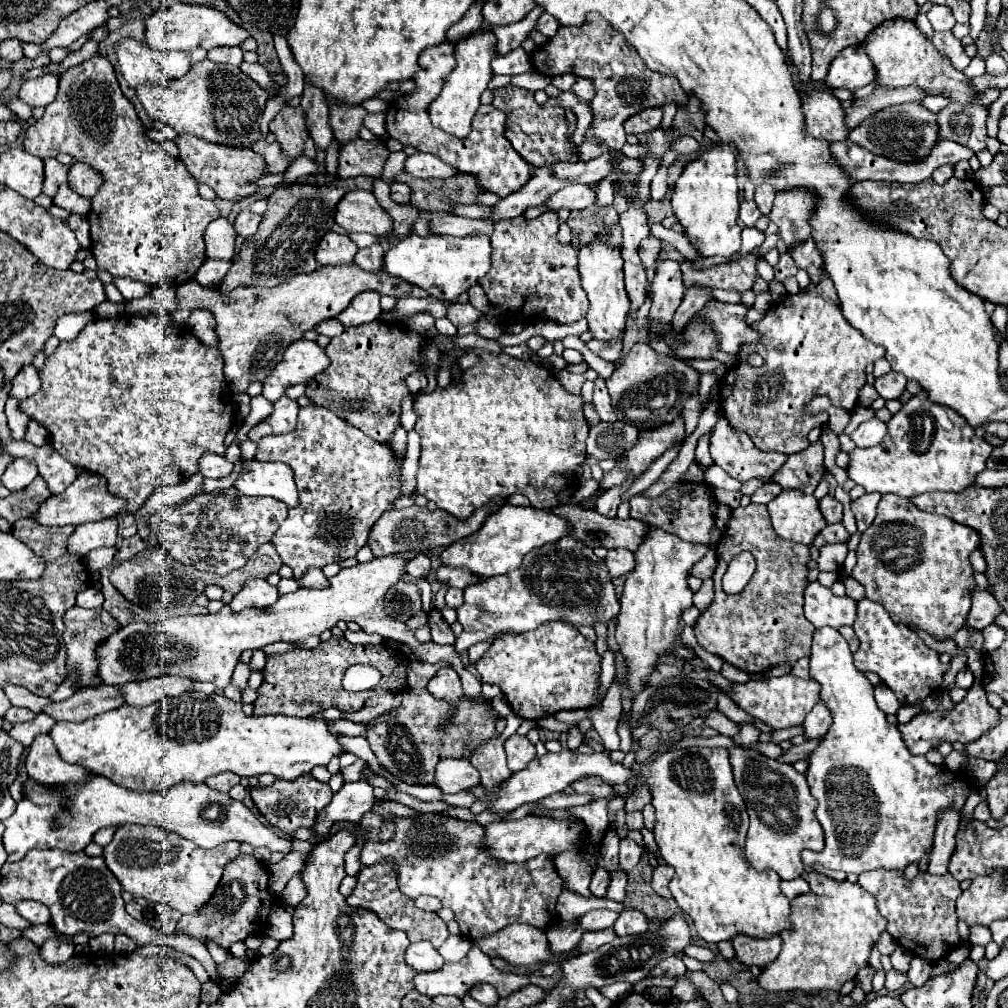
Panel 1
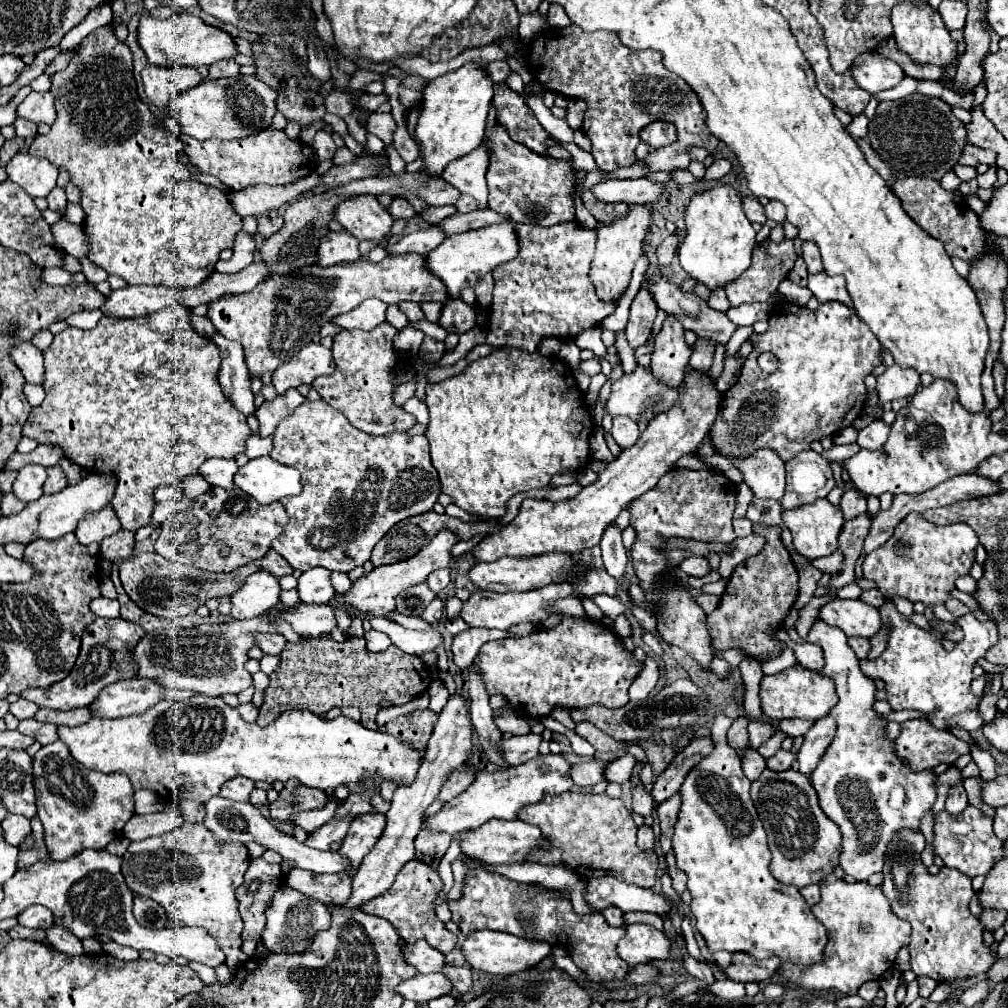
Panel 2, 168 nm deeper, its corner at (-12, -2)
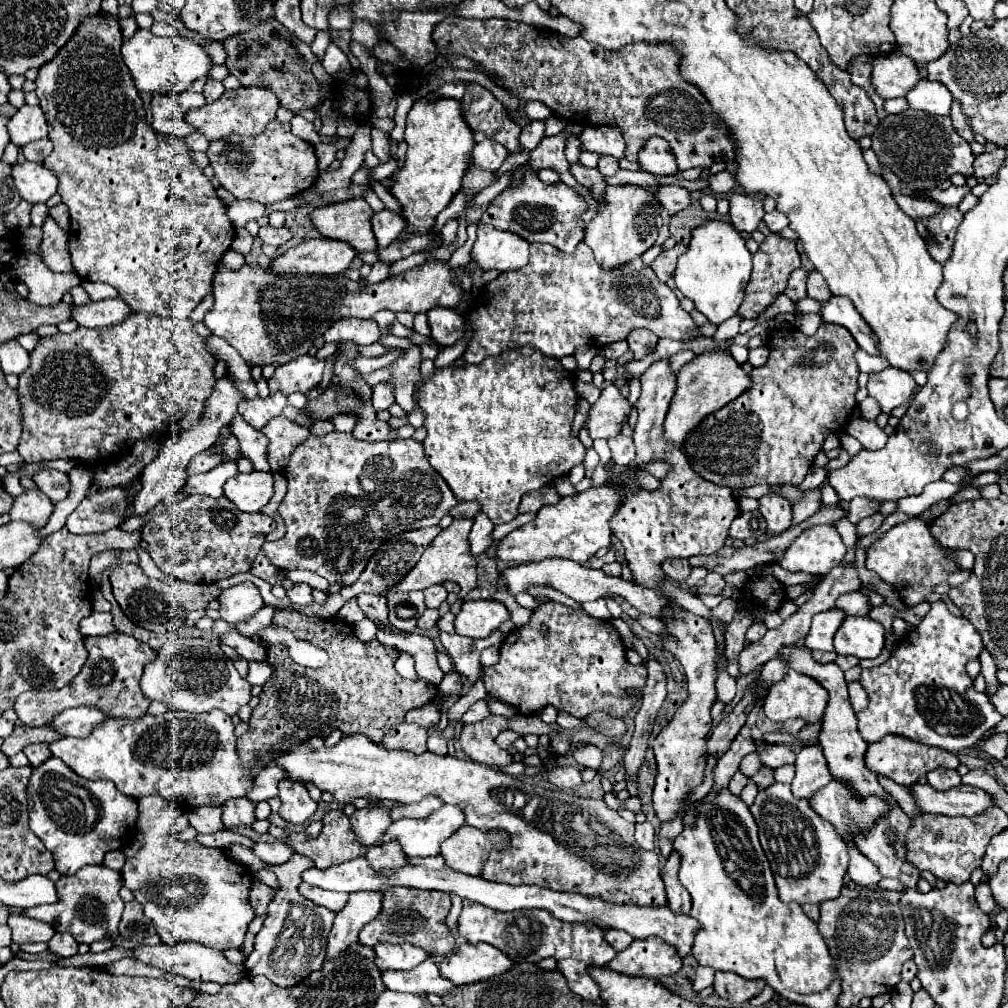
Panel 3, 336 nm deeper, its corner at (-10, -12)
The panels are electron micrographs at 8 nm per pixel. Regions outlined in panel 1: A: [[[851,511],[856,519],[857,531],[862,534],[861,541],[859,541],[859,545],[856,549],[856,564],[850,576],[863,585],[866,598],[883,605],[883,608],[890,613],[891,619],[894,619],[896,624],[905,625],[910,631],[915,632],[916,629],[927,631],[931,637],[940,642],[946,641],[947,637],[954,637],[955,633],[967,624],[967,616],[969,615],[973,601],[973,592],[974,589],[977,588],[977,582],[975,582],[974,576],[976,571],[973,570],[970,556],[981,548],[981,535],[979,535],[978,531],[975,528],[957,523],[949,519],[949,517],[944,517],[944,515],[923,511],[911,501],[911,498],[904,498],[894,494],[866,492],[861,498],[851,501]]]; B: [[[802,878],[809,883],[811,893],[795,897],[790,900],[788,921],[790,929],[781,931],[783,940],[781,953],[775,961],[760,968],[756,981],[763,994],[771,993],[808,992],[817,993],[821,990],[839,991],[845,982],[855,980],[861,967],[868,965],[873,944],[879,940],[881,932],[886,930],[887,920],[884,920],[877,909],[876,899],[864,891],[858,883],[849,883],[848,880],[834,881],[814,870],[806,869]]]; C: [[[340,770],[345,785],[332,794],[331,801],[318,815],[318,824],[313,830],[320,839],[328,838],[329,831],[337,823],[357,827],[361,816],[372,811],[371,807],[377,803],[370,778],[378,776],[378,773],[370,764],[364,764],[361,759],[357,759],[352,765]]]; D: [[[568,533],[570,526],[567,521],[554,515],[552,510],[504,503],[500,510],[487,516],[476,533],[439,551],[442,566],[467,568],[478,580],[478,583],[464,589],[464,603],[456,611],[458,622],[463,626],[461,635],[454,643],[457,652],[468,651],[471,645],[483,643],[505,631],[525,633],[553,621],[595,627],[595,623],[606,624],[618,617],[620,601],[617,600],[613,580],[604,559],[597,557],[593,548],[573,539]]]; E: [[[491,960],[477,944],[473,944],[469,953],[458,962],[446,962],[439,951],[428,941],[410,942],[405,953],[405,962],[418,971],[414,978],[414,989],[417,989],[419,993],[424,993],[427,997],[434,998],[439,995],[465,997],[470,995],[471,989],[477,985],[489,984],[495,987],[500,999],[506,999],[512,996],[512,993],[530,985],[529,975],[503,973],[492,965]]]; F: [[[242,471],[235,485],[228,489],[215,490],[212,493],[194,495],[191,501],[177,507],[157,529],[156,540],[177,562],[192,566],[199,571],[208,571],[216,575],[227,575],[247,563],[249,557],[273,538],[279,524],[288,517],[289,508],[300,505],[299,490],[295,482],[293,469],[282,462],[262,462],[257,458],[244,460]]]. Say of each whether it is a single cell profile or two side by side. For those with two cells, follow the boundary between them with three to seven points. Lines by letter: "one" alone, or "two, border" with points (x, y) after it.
A: two, border (882, 494), (876, 506), (875, 516), (863, 533)
B: one
C: two, border (364, 764), (361, 775), (357, 780), (345, 782)
D: two, border (567, 536), (533, 548), (518, 567), (509, 572), (478, 580)
E: two, border (446, 962), (437, 970), (418, 972)
F: two, border (234, 485), (243, 494), (250, 496), (272, 496), (281, 500), (289, 507)

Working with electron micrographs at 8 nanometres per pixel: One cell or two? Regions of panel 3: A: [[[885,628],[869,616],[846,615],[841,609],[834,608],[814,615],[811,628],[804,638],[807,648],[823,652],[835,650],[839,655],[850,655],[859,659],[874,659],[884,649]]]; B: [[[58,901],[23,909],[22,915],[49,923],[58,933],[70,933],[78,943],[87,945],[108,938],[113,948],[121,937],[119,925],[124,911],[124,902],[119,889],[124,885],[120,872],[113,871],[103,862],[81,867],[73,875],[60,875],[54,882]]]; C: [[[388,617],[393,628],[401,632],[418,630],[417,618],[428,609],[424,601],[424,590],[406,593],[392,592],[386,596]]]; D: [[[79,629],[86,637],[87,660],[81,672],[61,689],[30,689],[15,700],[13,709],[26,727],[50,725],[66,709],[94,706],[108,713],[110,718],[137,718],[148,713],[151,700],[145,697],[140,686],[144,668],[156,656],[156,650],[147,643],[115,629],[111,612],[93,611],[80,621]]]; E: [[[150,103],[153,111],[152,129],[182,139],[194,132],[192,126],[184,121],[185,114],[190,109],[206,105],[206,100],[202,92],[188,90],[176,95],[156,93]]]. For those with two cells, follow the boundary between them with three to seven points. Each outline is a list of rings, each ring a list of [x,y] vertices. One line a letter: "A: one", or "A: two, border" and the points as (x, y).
A: two, border (846, 615), (834, 632), (833, 645), (835, 649)
B: one
C: one
D: two, border (116, 630), (107, 634), (92, 635), (86, 638)
E: one

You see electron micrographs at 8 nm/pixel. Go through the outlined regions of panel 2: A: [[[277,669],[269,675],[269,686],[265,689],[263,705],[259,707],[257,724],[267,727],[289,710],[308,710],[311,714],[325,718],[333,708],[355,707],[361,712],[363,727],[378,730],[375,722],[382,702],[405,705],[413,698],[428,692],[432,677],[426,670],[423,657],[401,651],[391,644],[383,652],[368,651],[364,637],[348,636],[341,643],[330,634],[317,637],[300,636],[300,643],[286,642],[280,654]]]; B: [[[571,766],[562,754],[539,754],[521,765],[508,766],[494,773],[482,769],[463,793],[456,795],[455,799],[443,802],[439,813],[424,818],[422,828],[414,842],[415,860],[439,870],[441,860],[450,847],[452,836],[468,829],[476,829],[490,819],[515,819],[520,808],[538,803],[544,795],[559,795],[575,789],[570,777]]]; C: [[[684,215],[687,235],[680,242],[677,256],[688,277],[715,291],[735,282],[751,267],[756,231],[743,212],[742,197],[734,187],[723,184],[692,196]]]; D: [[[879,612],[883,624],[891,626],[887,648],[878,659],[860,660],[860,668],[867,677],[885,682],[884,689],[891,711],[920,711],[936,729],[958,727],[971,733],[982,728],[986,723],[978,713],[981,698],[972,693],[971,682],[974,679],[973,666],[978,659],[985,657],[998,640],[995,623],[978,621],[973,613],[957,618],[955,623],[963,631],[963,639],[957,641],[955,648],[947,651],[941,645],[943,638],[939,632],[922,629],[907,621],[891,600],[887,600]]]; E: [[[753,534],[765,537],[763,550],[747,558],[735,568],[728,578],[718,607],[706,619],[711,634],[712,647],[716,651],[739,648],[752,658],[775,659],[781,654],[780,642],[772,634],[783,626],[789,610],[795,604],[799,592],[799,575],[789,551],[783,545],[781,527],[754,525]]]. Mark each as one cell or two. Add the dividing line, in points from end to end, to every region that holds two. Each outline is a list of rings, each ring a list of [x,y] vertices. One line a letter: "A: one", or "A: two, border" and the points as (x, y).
A: one
B: two, border (422, 828), (428, 829), (433, 833), (446, 833), (450, 837)
C: one
D: one
E: one

